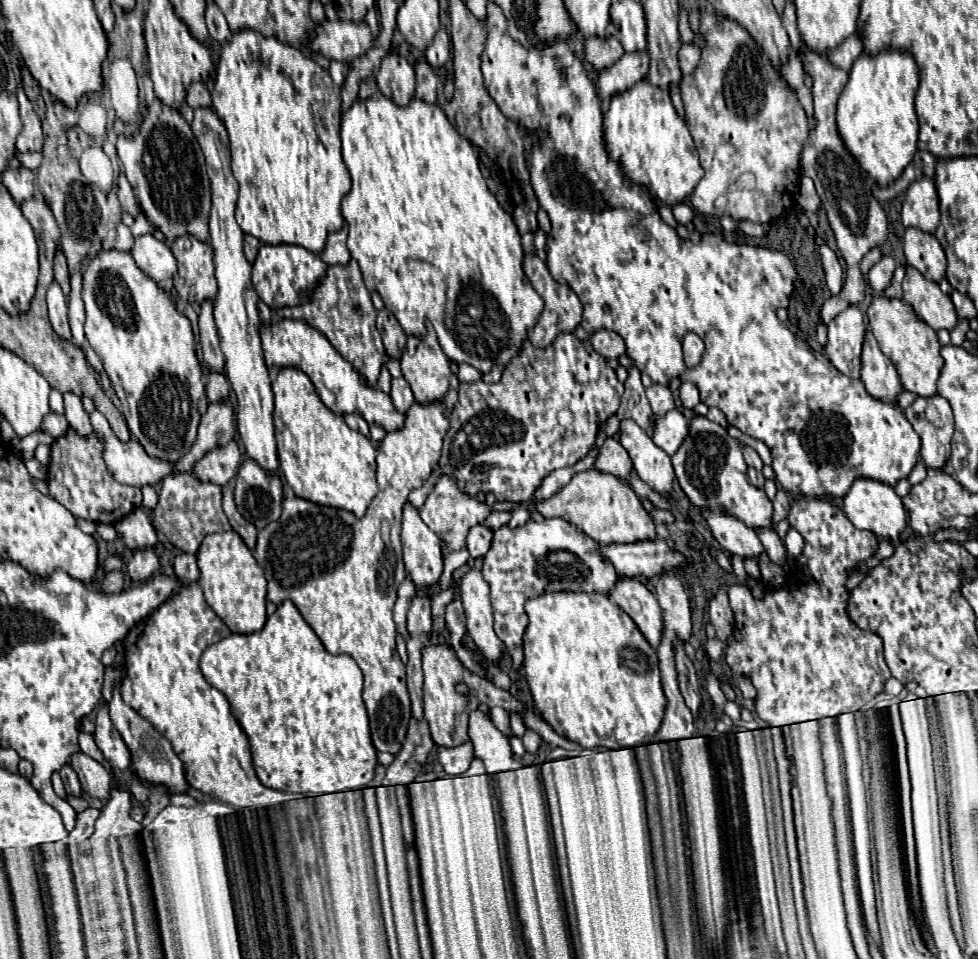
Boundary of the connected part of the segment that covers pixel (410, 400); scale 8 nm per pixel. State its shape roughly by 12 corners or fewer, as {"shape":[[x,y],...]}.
{"shape":[[392,378],[390,398],[402,414],[414,404],[404,378]]}

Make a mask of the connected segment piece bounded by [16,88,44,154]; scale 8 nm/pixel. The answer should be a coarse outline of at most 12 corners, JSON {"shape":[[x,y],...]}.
{"shape":[[18,88],[22,132],[16,152],[42,150],[42,126],[24,90]]}

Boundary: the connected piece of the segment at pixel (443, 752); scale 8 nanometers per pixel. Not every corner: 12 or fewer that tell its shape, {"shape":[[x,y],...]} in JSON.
{"shape":[[472,744],[438,748],[446,774],[458,776],[470,768]]}

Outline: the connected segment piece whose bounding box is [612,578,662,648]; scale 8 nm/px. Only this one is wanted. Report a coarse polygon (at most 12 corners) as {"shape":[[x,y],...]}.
{"shape":[[620,578],[612,598],[648,644],[662,640],[662,610],[638,580]]}

